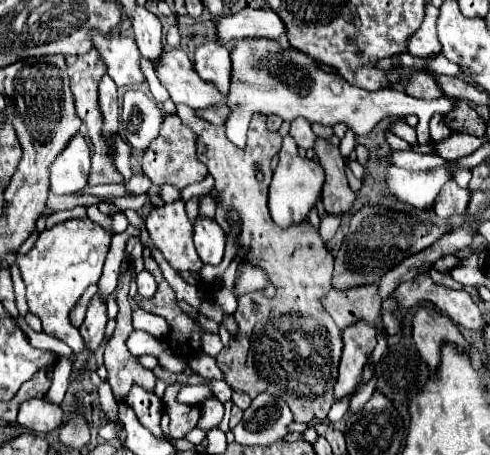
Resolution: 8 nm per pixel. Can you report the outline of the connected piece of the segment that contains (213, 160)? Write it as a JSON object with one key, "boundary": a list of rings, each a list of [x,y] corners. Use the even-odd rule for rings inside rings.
{"boundary":[[[187,104],[177,106],[177,116],[197,134],[197,156],[207,166],[209,174],[215,178],[215,190],[217,190],[217,224],[225,230],[225,234],[231,232],[229,212],[237,212],[239,216],[239,246],[247,248],[241,262],[249,262],[255,268],[261,268],[267,272],[269,282],[277,288],[277,296],[273,300],[267,300],[261,292],[251,292],[245,296],[239,296],[239,306],[233,314],[237,322],[237,336],[231,336],[229,346],[225,346],[217,360],[217,366],[223,370],[225,382],[233,390],[241,390],[255,398],[259,392],[271,392],[275,396],[281,396],[293,416],[295,422],[309,424],[311,420],[325,420],[327,412],[333,404],[333,384],[337,378],[337,364],[341,358],[341,330],[337,324],[333,324],[333,318],[321,308],[319,298],[325,296],[331,288],[331,272],[333,272],[333,256],[325,248],[319,230],[311,222],[293,224],[291,228],[281,228],[273,224],[273,218],[267,208],[267,188],[271,184],[271,168],[269,162],[275,154],[281,150],[281,134],[267,128],[267,118],[257,114],[253,116],[249,124],[249,136],[247,146],[237,148],[229,142],[225,134],[225,124],[211,124],[195,114],[195,110]]]}

